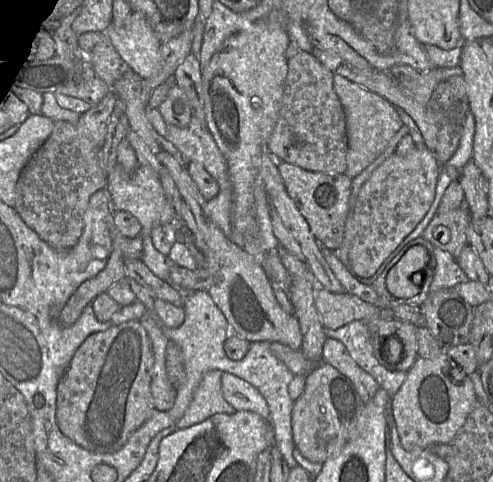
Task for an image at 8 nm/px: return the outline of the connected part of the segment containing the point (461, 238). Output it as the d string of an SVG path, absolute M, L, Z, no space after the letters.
M463 202L462 206L448 213L436 214L422 237L456 259L468 246L467 231L470 217L470 211Z

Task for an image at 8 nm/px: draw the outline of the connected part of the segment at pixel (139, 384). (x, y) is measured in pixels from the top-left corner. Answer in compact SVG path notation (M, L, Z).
M130 320L89 335L76 350L57 384L56 421L61 433L94 453L118 451L129 437L157 411L150 390L153 351L146 328L140 320Z

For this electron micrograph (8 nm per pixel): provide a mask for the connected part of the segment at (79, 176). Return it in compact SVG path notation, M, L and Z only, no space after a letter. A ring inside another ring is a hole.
M111 92L97 106L81 114L76 123L55 122L51 135L21 174L17 184L15 209L26 225L56 250L66 251L78 243L90 198L98 190L107 187L108 177L103 169L103 146L108 121L117 100Z

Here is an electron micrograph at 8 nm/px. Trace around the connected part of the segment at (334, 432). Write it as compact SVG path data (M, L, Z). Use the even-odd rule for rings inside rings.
M326 363L315 365L306 375L304 392L292 409L295 448L310 462L324 464L345 445L363 407L364 403L346 376Z

